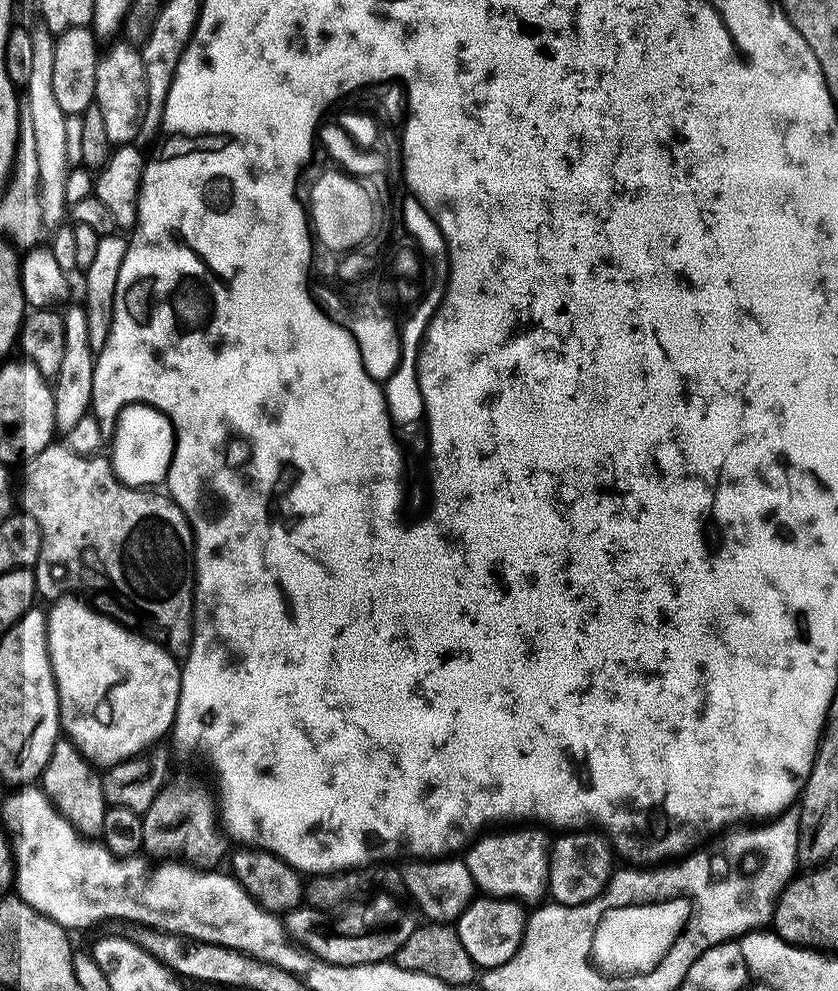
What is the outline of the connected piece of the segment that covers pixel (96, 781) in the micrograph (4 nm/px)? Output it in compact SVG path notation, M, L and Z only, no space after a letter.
M66 738L57 740L54 750L50 754L50 762L46 762L44 774L40 777L38 784L48 801L60 812L62 818L84 838L99 837L103 830L103 818L106 811L104 795L102 794L101 773L97 771L90 761L81 755L80 751Z

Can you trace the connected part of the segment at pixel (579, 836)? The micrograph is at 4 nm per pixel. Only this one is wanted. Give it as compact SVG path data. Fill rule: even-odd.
M572 830L551 841L548 853L548 891L558 904L588 904L604 891L614 871L614 852L607 839L596 830Z

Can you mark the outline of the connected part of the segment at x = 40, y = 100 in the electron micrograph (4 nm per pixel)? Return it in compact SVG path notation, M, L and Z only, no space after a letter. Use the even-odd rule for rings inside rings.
M38 22L36 24L35 27L32 26L29 29L33 43L33 69L30 70L30 78L26 85L26 91L28 91L26 110L31 114L37 142L43 225L52 228L59 225L66 216L65 182L69 167L66 156L67 113L64 113L54 95L55 35L44 23Z

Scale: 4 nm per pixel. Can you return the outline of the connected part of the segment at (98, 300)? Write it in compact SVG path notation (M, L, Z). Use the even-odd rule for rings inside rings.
M113 234L101 236L98 251L94 254L94 262L83 273L84 301L82 307L86 314L86 330L92 348L64 348L64 358L60 373L54 378L54 422L56 431L67 434L78 426L83 416L89 415L92 406L92 391L94 390L94 353L102 350L106 338L110 334L112 325L112 311L116 301L116 287L118 286L118 270L122 270L122 260L126 258L128 240L123 235Z

